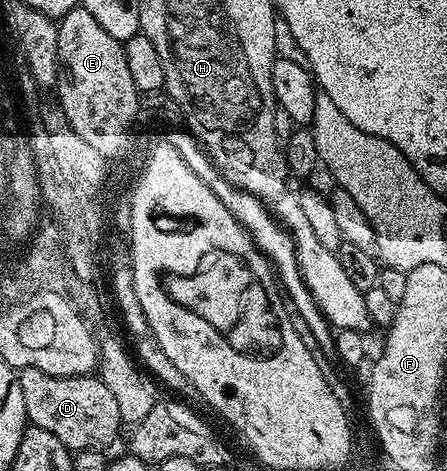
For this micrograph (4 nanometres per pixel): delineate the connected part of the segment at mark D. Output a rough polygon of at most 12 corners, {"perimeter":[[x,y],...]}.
{"perimeter":[[19,370],[26,417],[71,452],[123,425],[98,376]]}

